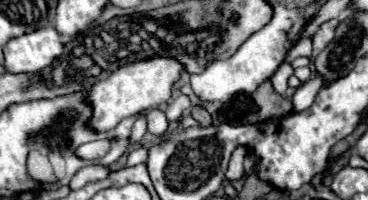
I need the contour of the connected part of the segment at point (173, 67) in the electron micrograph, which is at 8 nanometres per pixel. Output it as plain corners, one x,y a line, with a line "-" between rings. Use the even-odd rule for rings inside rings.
148,58
140,62
130,62
126,66
120,66
114,70
106,80
96,82
84,96
84,100
92,106
92,118
88,122
88,128
96,132
108,132
112,130
120,120
134,116
142,110
156,108
164,102
168,102
172,94
172,84
178,80
184,66
174,58

